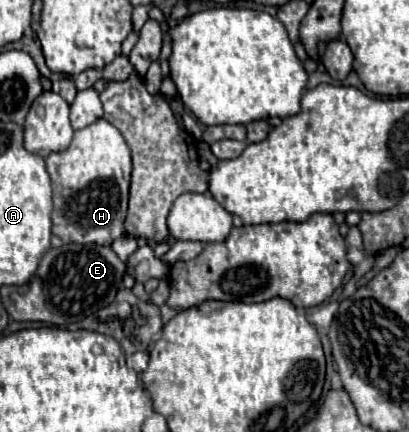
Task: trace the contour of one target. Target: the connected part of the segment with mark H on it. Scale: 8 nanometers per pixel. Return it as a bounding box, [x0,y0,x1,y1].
[47,119,131,245]

